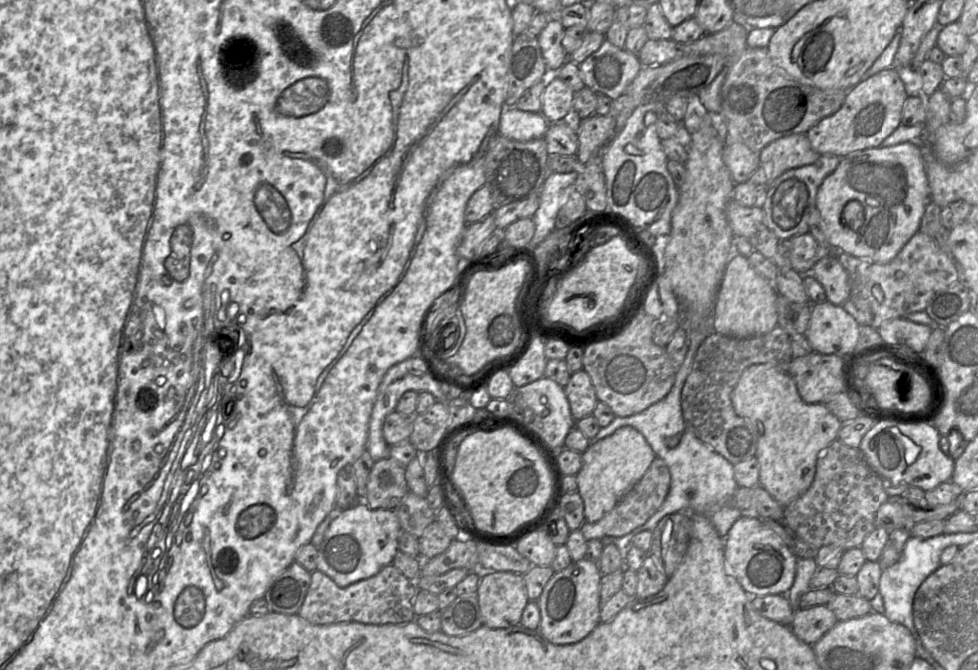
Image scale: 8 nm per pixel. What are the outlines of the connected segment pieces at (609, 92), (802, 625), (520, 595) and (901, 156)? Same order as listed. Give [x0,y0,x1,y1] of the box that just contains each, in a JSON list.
[[579,39,642,100],[789,605,837,645],[477,571,530,629],[816,141,930,263]]

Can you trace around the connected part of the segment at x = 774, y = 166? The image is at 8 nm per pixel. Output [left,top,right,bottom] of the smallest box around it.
[759,134,821,185]

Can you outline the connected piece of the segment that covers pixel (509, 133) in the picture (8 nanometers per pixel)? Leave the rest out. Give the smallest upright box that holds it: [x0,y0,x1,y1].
[498,107,549,142]

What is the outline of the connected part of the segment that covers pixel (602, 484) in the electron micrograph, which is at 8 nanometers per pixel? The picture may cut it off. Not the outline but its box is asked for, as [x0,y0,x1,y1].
[576,426,655,522]

